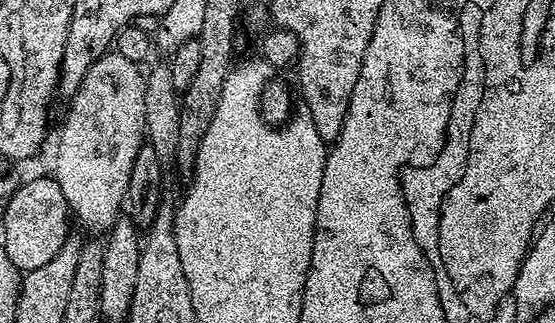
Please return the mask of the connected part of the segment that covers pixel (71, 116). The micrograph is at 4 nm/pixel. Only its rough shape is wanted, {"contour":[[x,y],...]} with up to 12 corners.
{"contour":[[109,50],[59,132],[70,215],[106,233],[145,142],[145,72]]}

